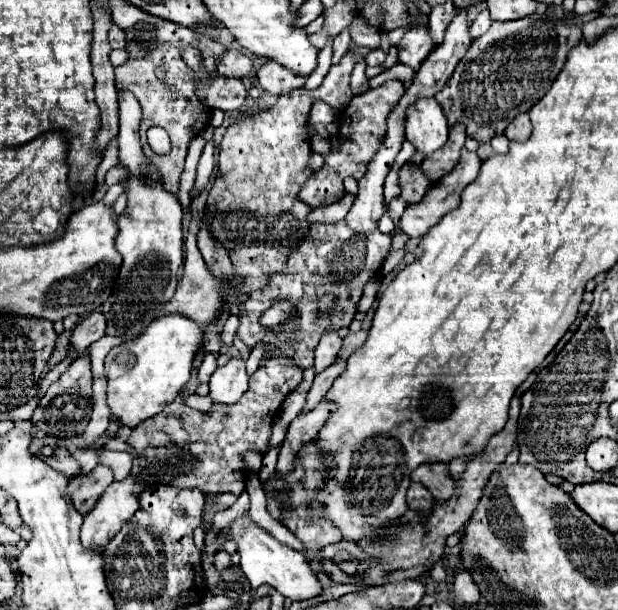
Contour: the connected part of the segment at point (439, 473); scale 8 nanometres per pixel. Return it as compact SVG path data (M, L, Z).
M445 463L421 465L413 471L411 479L417 483L423 483L433 493L433 497L441 503L447 503L447 499L455 495L455 481L451 479L451 475L447 475Z

